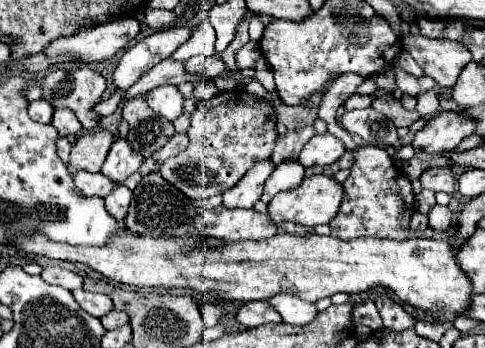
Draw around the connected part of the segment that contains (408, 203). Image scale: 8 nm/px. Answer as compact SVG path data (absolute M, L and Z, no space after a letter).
M351 146L357 150L355 164L349 178L343 182L345 196L337 216L329 222L331 236L339 240L353 238L387 238L387 240L407 240L409 238L409 220L415 212L415 196L411 190L409 178L405 178L391 162L389 154L381 146Z

